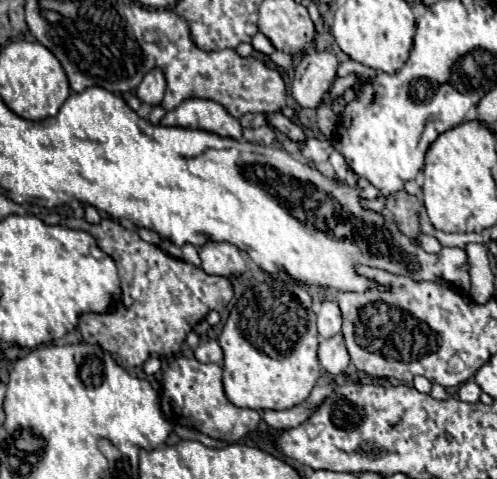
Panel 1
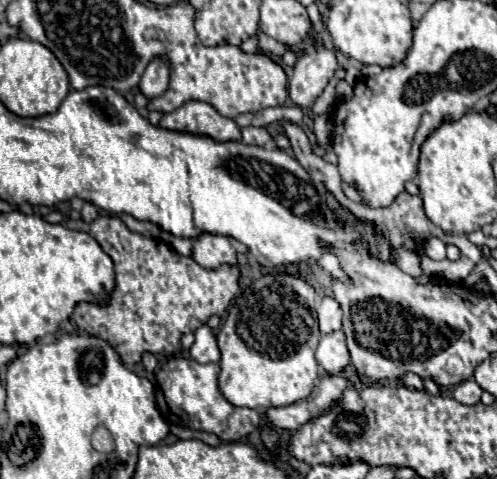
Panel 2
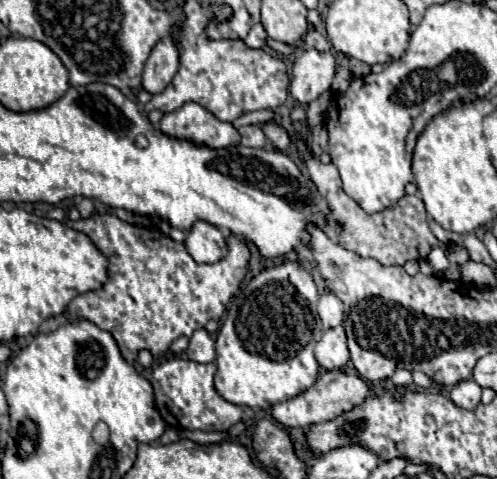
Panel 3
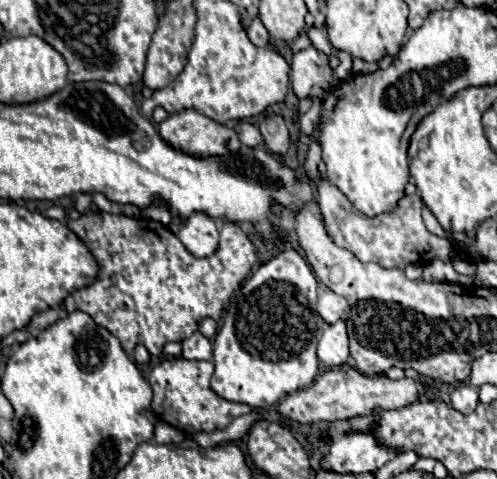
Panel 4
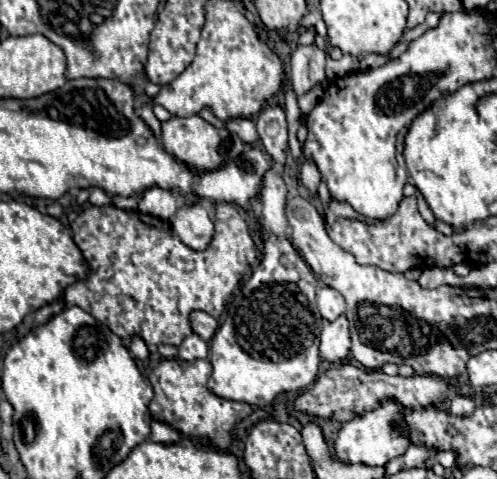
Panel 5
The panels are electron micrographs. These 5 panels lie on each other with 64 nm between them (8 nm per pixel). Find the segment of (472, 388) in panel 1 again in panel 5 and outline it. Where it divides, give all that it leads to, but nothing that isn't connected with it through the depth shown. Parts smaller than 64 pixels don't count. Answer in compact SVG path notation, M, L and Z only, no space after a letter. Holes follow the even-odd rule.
M456 394L450 400L450 412L456 416L470 416L476 408L476 402L472 396L464 396L464 394Z

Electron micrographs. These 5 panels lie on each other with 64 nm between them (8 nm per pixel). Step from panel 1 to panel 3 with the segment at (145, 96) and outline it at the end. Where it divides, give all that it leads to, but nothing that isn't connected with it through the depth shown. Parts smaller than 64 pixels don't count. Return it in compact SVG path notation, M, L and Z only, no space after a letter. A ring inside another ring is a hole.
M162 38L150 58L146 60L142 74L142 88L150 94L160 94L178 70L178 50L172 38Z

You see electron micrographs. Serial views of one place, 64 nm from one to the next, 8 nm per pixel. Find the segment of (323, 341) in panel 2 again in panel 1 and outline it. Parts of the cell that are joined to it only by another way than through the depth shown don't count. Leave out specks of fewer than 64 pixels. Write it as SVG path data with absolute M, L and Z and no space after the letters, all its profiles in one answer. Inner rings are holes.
M336 334L334 338L328 338L328 340L320 340L318 360L322 368L332 376L338 376L346 370L346 366L350 364L350 356L344 346L342 334Z

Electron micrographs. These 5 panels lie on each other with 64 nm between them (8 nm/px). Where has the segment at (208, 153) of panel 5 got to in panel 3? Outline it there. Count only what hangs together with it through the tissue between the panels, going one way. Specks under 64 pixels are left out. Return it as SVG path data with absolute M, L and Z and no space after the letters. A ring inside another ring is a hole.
M188 102L182 108L164 114L160 130L168 136L186 138L210 148L226 148L240 142L240 134L230 122L218 120L210 110L196 102Z

